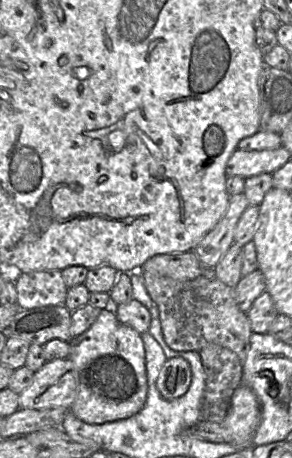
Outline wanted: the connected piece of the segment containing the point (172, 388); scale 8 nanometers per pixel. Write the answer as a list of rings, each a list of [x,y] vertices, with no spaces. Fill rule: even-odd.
[[[181,357],[171,358],[161,368],[156,387],[166,400],[174,400],[183,396],[192,381],[190,364]]]

